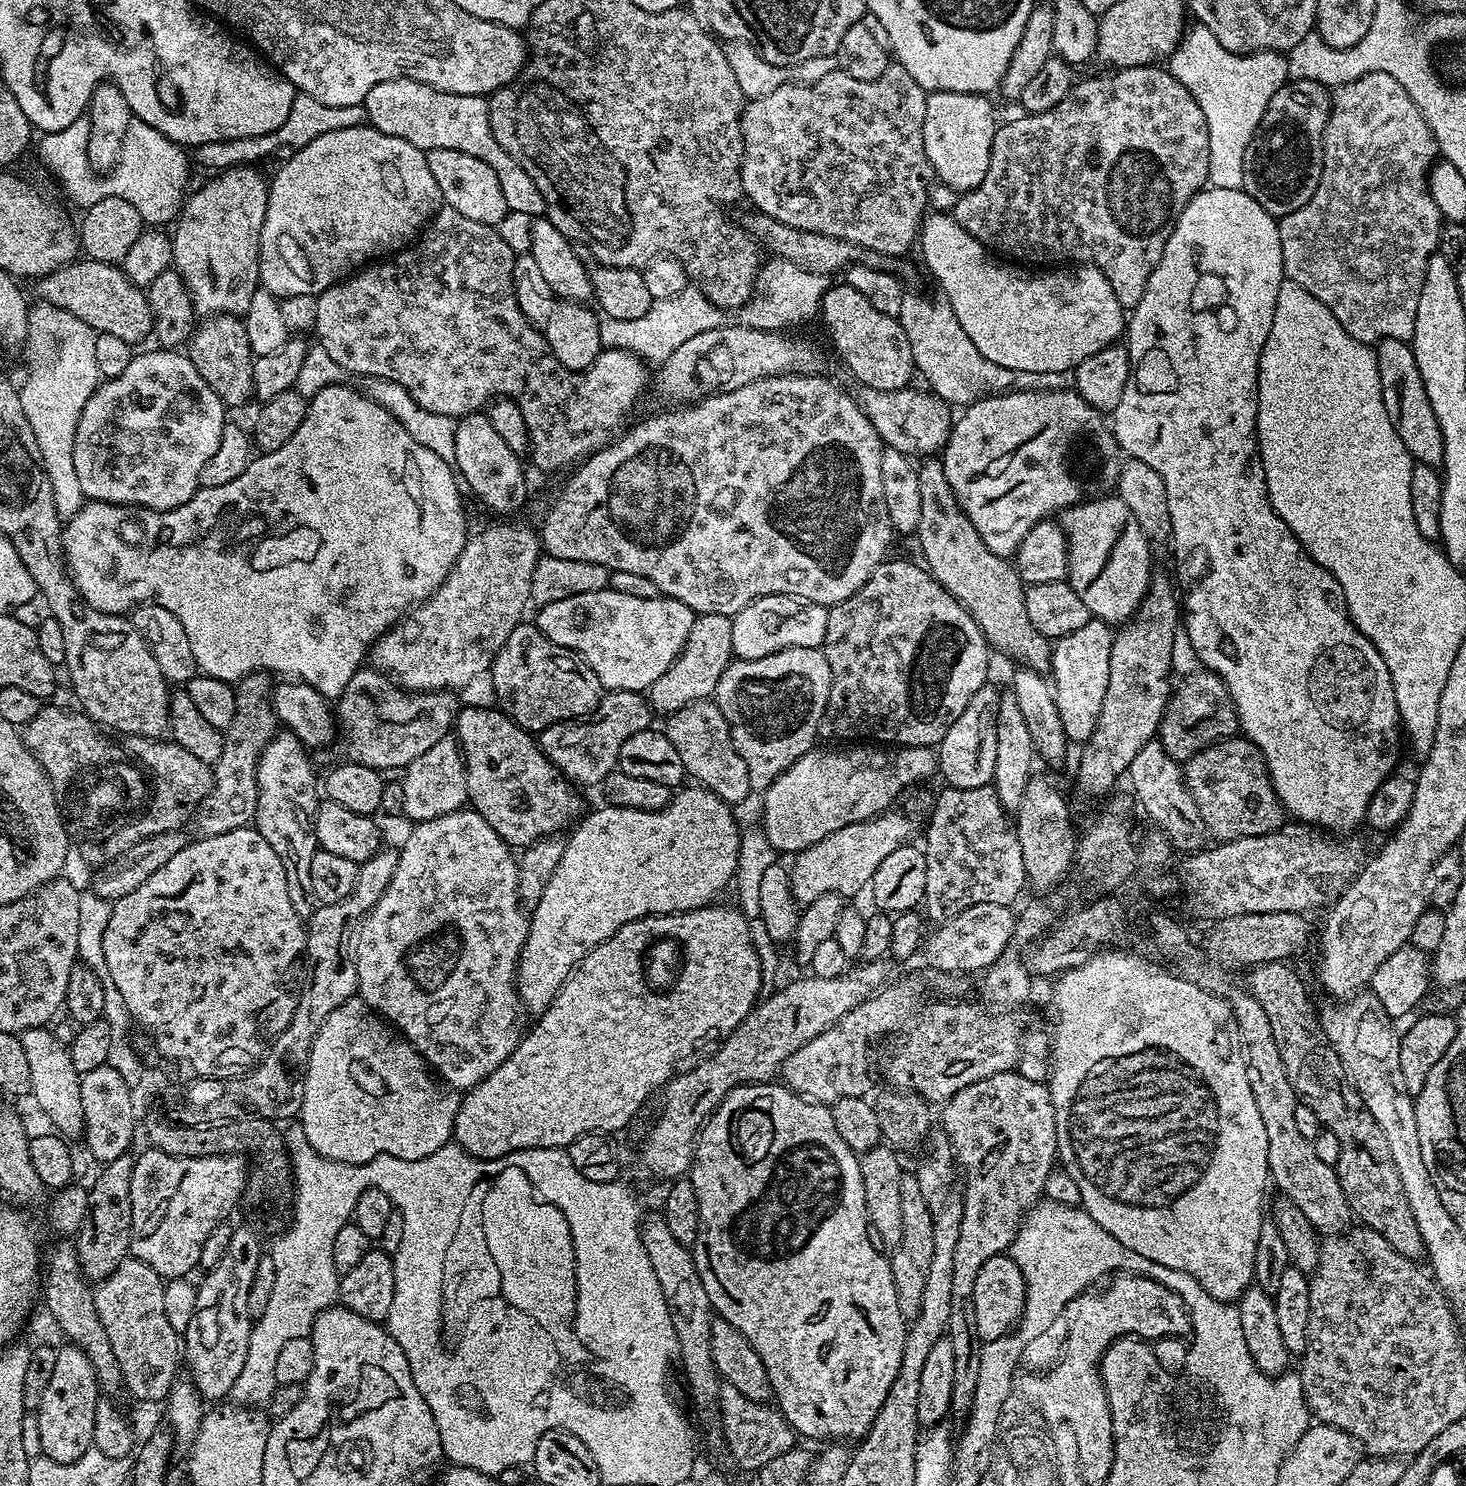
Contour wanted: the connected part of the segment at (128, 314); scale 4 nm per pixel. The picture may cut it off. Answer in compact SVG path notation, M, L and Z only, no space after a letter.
M80 258L48 276L39 277L35 284L37 301L68 310L74 318L82 318L97 334L114 334L133 346L152 336L152 311L147 291L134 286L134 282L126 278L123 267Z

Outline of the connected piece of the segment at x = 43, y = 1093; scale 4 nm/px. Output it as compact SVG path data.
M47 1027L42 1028L31 1028L25 1032L19 1033L20 1041L22 1042L22 1050L26 1050L26 1063L30 1065L30 1086L32 1087L30 1096L31 1099L36 1099L36 1104L41 1108L42 1111L48 1115L48 1120L52 1124L56 1124L55 1131L59 1135L65 1138L73 1138L72 1136L79 1137L81 1132L84 1129L84 1115L82 1114L82 1094L80 1093L80 1078L81 1073L78 1073L74 1070L74 1062L70 1062L70 1054L68 1053L68 1048L55 1037L55 1034L52 1030L49 1030Z

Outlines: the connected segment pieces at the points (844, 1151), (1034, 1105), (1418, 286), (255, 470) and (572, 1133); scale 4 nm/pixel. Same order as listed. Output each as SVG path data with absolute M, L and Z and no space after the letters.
M780 1082L743 1084L734 1090L730 1090L730 1094L726 1094L724 1101L712 1111L712 1115L709 1116L704 1127L700 1129L699 1135L694 1141L692 1165L690 1167L690 1183L694 1190L694 1198L696 1199L696 1206L698 1208L696 1240L691 1244L690 1251L696 1263L698 1278L702 1280L702 1286L712 1303L713 1313L719 1319L730 1322L730 1326L734 1326L739 1330L750 1342L750 1346L754 1346L758 1358L762 1358L762 1366L766 1366L766 1374L772 1387L775 1407L784 1415L784 1421L789 1424L793 1432L799 1434L801 1437L809 1436L812 1440L824 1440L820 1442L859 1441L870 1430L874 1418L878 1418L878 1410L882 1410L882 1402L886 1402L886 1393L890 1391L890 1386L893 1384L894 1378L898 1378L898 1366L902 1366L902 1346L906 1346L908 1324L906 1323L906 1317L902 1314L902 1310L898 1310L898 1294L894 1290L894 1278L892 1277L892 1266L889 1257L878 1247L877 1241L870 1231L868 1215L866 1214L866 1194L862 1191L862 1170L860 1169L859 1155L849 1144L842 1142L842 1134L838 1134L838 1126L834 1126L831 1107L826 1104L815 1104L812 1100L805 1100L804 1097L796 1095L791 1088Z
M1019 1070L994 1074L974 1082L943 1105L942 1127L952 1144L955 1163L964 1171L964 1217L962 1230L958 1230L958 1246L954 1248L954 1279L950 1297L950 1322L947 1339L954 1346L954 1390L952 1391L951 1415L967 1417L972 1411L974 1394L978 1390L978 1369L982 1366L980 1350L982 1341L974 1326L974 1278L978 1270L990 1258L1007 1253L1011 1249L1026 1213L1045 1195L1047 1176L1057 1167L1056 1108L1047 1083L1031 1080Z
M1384 73L1366 74L1356 81L1346 82L1331 93L1332 109L1324 131L1324 161L1322 162L1322 178L1306 206L1294 210L1290 214L1279 217L1280 241L1282 242L1282 262L1284 275L1289 280L1298 282L1302 290L1310 290L1318 302L1322 302L1342 322L1346 334L1350 334L1358 342L1375 346L1381 340L1411 341L1415 328L1415 314L1418 311L1419 295L1422 292L1427 262L1438 252L1442 217L1434 198L1428 193L1428 175L1438 159L1436 139L1430 130L1428 120L1416 104L1416 97L1407 92L1397 79Z
M341 382L318 390L308 400L308 413L292 437L278 446L278 450L257 455L246 466L246 470L234 478L234 482L213 488L199 487L185 504L169 512L107 504L101 500L84 502L69 520L67 517L62 528L66 571L80 591L80 597L94 606L94 610L115 616L131 613L137 604L154 603L170 610L170 614L182 622L182 630L186 630L186 638L190 638L190 648L194 650L197 669L205 676L239 682L252 672L281 672L284 675L281 677L295 678L301 684L308 684L326 698L339 698L346 690L346 682L354 678L356 671L365 663L370 649L379 641L376 639L379 636L381 639L409 610L438 590L468 545L470 535L464 500L460 497L461 485L453 465L438 458L434 450L426 450L422 442L414 442L406 426L402 426L394 414L378 406L378 402L370 399L361 389L359 392L346 385Z
M705 906L695 908L692 912L674 912L670 916L644 916L622 926L622 930L615 932L606 942L587 952L558 990L554 1002L550 1002L547 1010L535 1021L536 1025L521 1035L510 1058L506 1058L506 1062L502 1062L502 1066L498 1066L494 1074L490 1074L478 1086L467 1089L461 1095L464 1097L460 1100L460 1108L455 1109L456 1121L452 1126L455 1143L459 1144L467 1155L476 1156L480 1160L496 1160L499 1156L508 1156L512 1152L531 1148L567 1149L575 1140L591 1132L616 1134L619 1128L627 1126L648 1095L656 1087L657 1091L673 1075L674 1064L686 1059L699 1044L704 1044L707 1040L716 1042L729 1036L742 1022L742 1018L746 1018L746 1014L750 1014L750 1010L758 1003L760 964L748 929L749 919L736 906L716 907Z

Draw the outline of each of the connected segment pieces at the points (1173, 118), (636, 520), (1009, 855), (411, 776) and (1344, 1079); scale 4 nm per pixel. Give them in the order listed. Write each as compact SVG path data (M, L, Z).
M1150 63L1133 68L1118 68L1104 75L1108 76L1092 76L1081 84L1080 81L1073 83L1070 94L1066 94L1066 98L1062 98L1062 102L1058 102L1058 106L1050 110L1020 114L1017 120L1012 120L1009 124L1001 123L994 134L986 178L982 178L982 182L974 190L963 193L950 214L974 239L1001 257L1011 258L1028 266L1060 266L1065 262L1091 264L1110 282L1114 298L1118 298L1124 309L1131 310L1138 306L1138 302L1142 302L1142 294L1146 294L1146 282L1162 258L1176 219L1180 217L1185 206L1208 184L1210 134L1206 130L1202 106L1194 102L1194 94L1190 94L1190 90L1186 90L1186 86L1182 86L1182 82L1178 82L1178 78L1174 78L1174 74L1168 71L1167 67Z
M829 376L762 377L749 385L719 391L687 406L673 407L673 412L646 417L625 436L617 435L612 443L592 453L571 473L573 476L565 482L552 509L545 514L544 525L538 528L543 551L554 558L594 562L598 566L606 566L612 572L639 574L641 578L650 578L650 582L658 586L661 596L682 602L701 616L722 614L733 617L750 606L750 602L767 596L796 596L799 600L809 600L825 606L850 598L868 581L870 574L874 574L876 567L884 563L894 533L886 514L886 498L882 498L882 454L885 445L870 418L854 399L853 393L847 392L842 385L835 384Z
M991 785L986 787L974 787L970 790L962 790L961 788L943 787L942 792L939 794L935 804L934 810L928 822L926 830L926 840L923 847L926 849L928 861L926 862L926 890L924 891L924 898L922 901L923 907L928 907L928 912L933 916L933 921L940 922L945 918L951 917L953 914L958 914L962 910L966 910L970 906L978 906L982 902L994 902L995 904L1006 904L1009 906L1015 905L1016 895L1019 894L1023 888L1026 888L1026 881L1028 875L1026 874L1026 866L1022 862L1022 846L1020 844L1019 836L1015 830L1015 825L1008 818L1007 809L1001 806L1000 799L998 798L995 789Z
M451 735L442 737L438 742L434 742L434 746L430 746L430 750L426 750L426 754L414 758L414 762L410 762L408 767L403 769L402 776L403 815L409 816L412 822L442 818L442 814L459 812L468 804L464 753Z
M1275 960L1269 964L1258 964L1247 973L1248 981L1246 987L1251 992L1252 997L1259 1002L1262 1010L1266 1010L1266 1018L1270 1018L1270 1030L1274 1034L1274 1040L1278 1042L1278 1050L1282 1054L1282 1062L1286 1066L1286 1074L1294 1086L1297 1097L1303 1103L1309 1105L1321 1125L1327 1131L1334 1134L1340 1143L1340 1157L1334 1165L1336 1176L1340 1179L1340 1185L1344 1191L1344 1196L1348 1199L1348 1206L1352 1209L1352 1215L1361 1225L1375 1228L1404 1256L1420 1258L1425 1255L1425 1248L1422 1235L1415 1224L1414 1214L1408 1205L1406 1194L1403 1190L1402 1178L1399 1177L1398 1168L1395 1166L1394 1158L1390 1152L1390 1142L1387 1141L1386 1134L1382 1126L1375 1121L1370 1114L1359 1092L1349 1083L1348 1077L1344 1073L1343 1062L1340 1061L1335 1047L1328 1041L1324 1033L1323 1023L1316 1021L1316 1012L1312 1009L1312 1004L1308 1001L1308 988L1300 981L1298 973L1292 969L1293 965L1288 962Z

